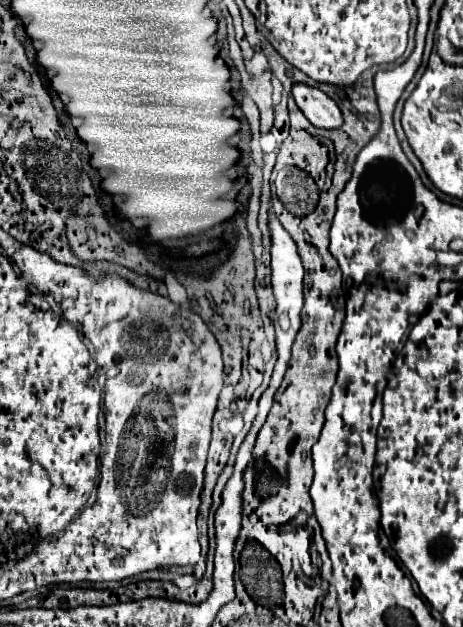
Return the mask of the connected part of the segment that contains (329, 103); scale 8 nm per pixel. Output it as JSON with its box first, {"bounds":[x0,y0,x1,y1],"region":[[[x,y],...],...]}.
{"bounds":[292,82,342,128],"region":[[[296,82],[292,84],[292,96],[304,116],[318,128],[340,128],[342,112],[338,104],[320,88]]]}

